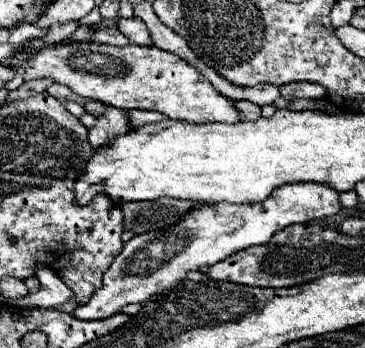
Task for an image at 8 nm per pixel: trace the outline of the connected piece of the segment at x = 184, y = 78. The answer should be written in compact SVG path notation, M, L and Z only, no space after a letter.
M59 44L49 46L39 52L35 52L25 66L25 82L27 80L39 80L39 78L51 78L53 82L71 88L73 94L89 100L103 102L107 106L123 108L123 110L155 110L161 112L173 120L185 120L185 122L227 122L235 124L241 120L241 114L233 106L233 100L221 96L211 82L201 76L195 68L187 66L185 60L179 60L175 54L167 54L155 46L135 46L127 44L123 48L109 46L109 44Z

